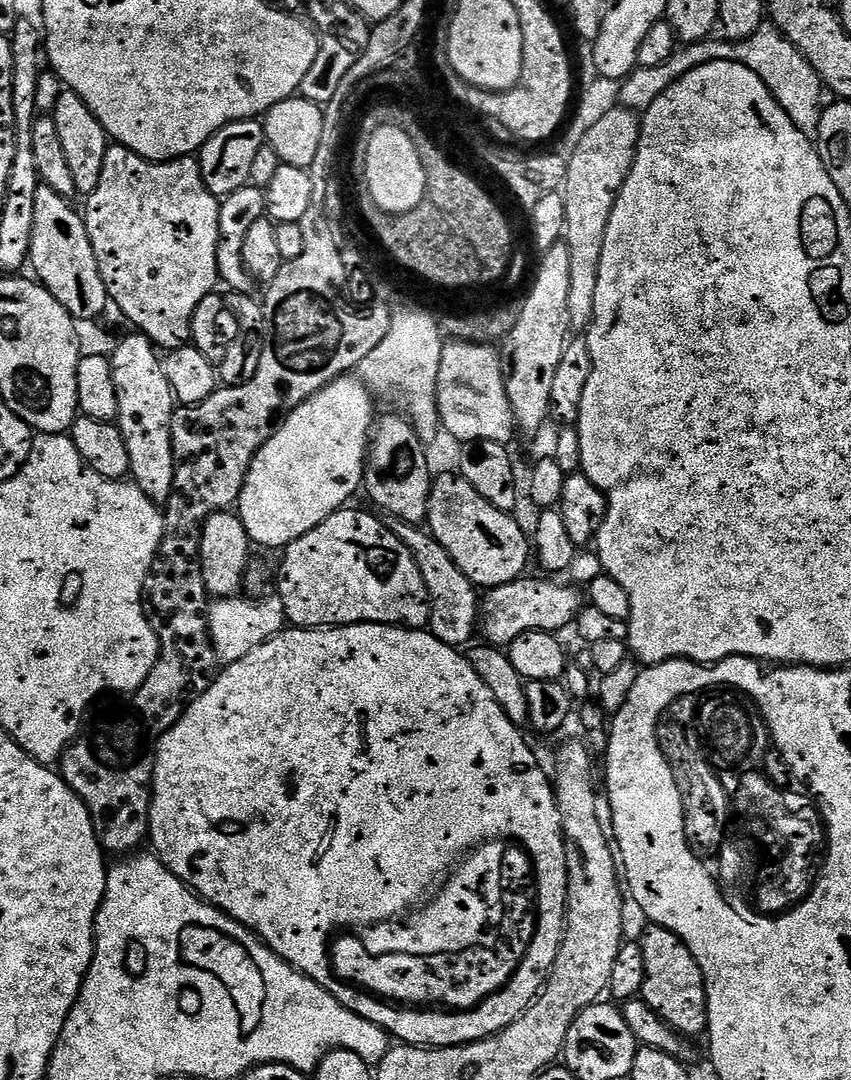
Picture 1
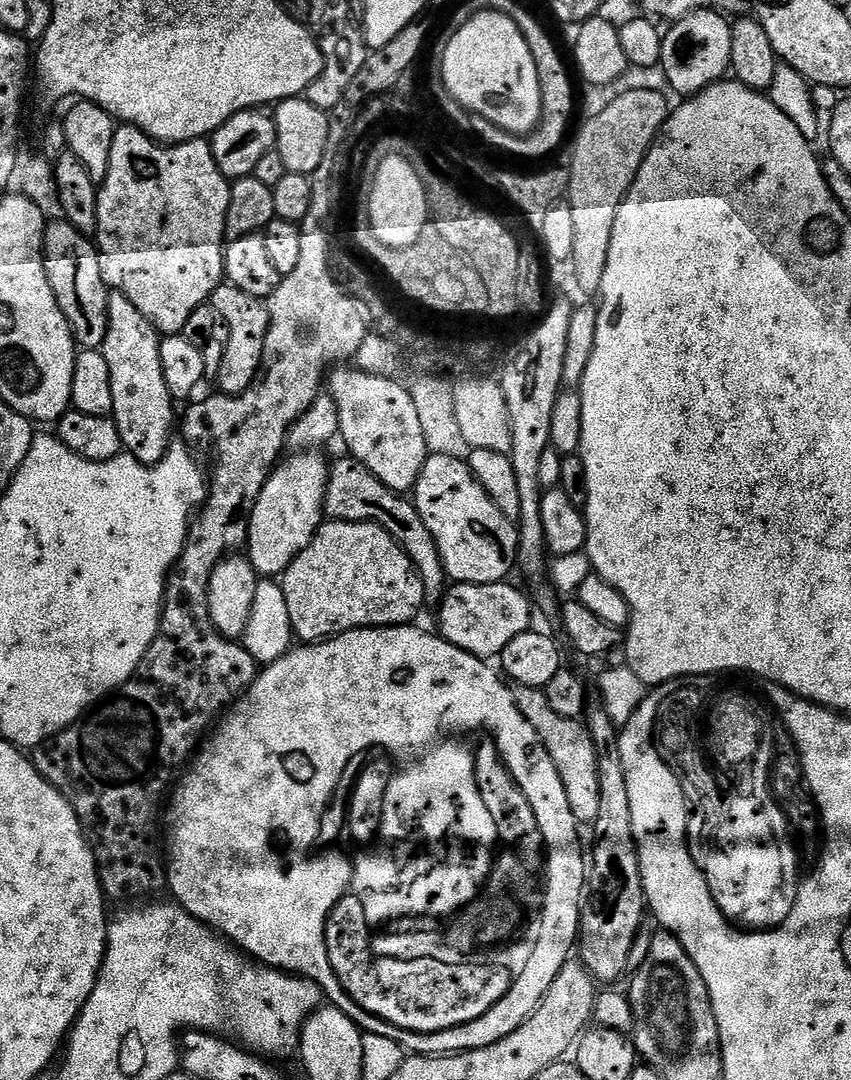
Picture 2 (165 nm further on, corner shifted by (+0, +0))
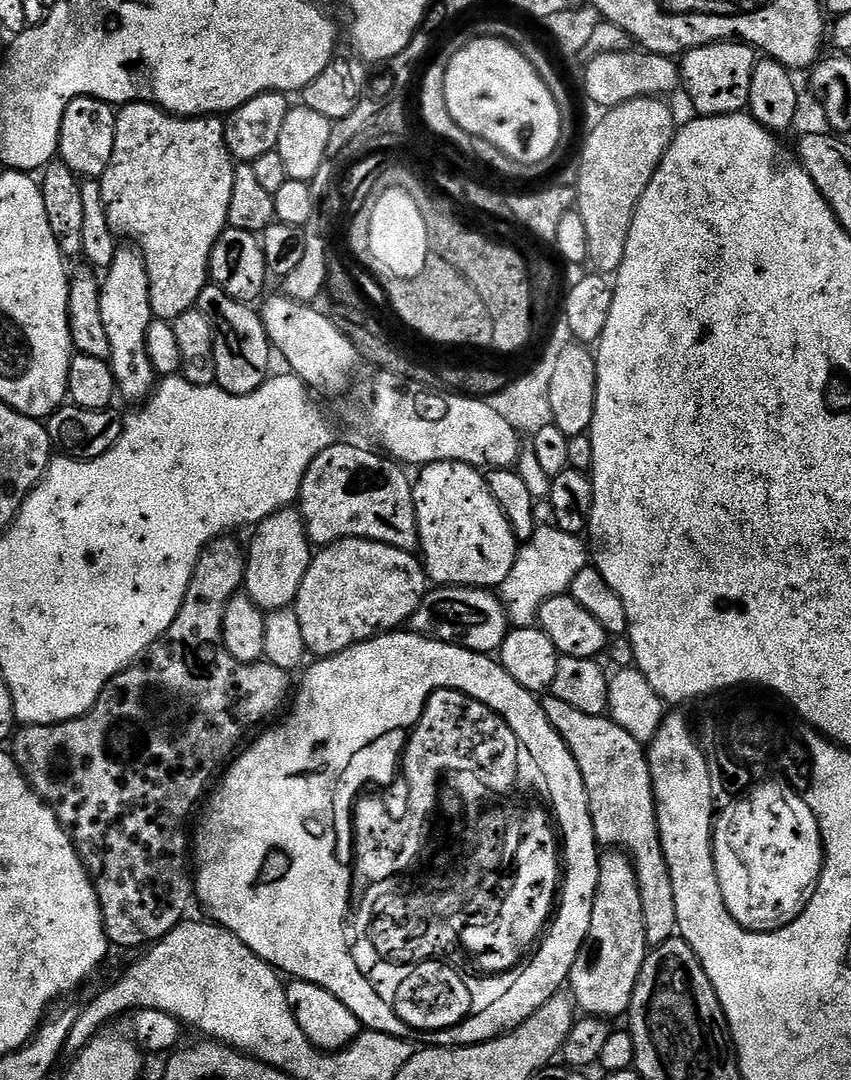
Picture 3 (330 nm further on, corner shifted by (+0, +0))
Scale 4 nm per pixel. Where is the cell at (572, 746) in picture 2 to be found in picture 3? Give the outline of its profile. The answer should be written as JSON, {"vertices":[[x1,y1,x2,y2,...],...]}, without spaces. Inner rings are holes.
{"vertices":[[551,694,543,697,542,707,550,726,554,726,562,742,566,742,582,774,597,845,623,852,636,872,646,944,664,944,673,939,676,932,676,915,668,870,664,867,664,855,660,852,660,837,656,831,652,777,648,775,645,745,630,738,630,734,607,715,576,712,574,706,566,706,566,702]]}

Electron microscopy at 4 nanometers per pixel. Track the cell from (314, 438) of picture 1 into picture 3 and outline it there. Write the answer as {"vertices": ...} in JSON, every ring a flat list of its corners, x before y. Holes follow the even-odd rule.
{"vertices":[[281,510,255,525,252,541,246,544,243,591,257,608,265,613,275,612,296,603,298,586,314,555,299,511]]}

